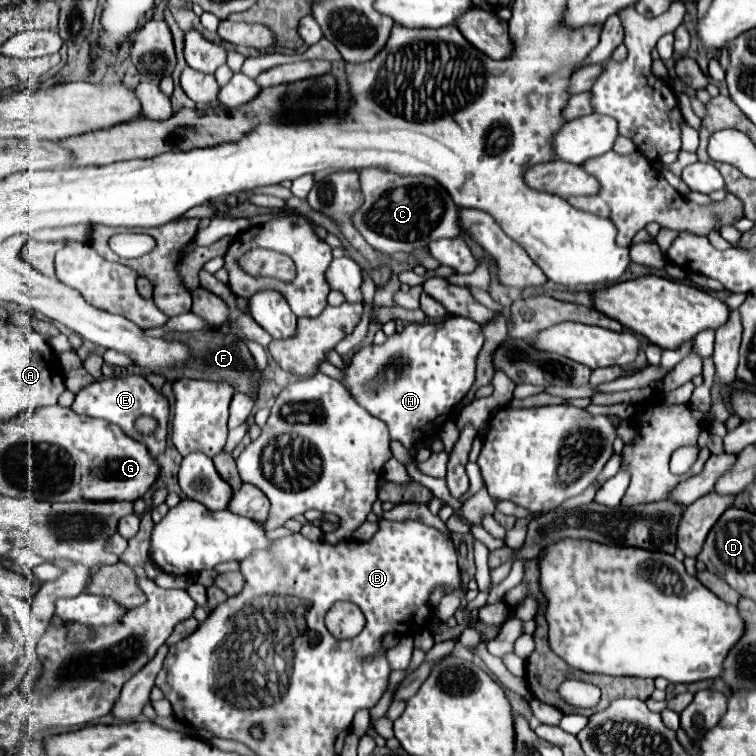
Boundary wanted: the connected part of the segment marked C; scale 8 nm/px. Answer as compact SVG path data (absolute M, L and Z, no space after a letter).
M386 168L360 170L364 204L354 214L354 226L364 232L364 240L380 252L412 252L430 240L456 238L460 234L460 208L452 196L430 176L398 176Z

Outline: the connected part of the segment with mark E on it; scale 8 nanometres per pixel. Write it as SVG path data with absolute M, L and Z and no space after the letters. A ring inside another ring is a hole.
M130 374L130 376L120 376L120 378L104 378L88 384L76 394L76 400L72 404L72 410L80 416L90 416L90 418L102 418L108 422L118 424L130 438L146 444L152 452L152 456L158 456L166 448L166 436L168 436L168 416L170 416L170 406L168 400L146 382L146 378ZM140 416L150 416L158 422L156 430L148 436L142 436L136 430L136 420Z

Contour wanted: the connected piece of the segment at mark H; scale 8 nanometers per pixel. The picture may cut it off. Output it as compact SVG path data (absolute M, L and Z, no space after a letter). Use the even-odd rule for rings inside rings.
M450 316L448 320L442 320L442 328L432 328L432 324L408 324L400 334L394 334L386 340L382 346L366 346L358 350L350 362L350 366L344 370L344 386L352 396L356 396L356 402L364 406L372 416L380 418L388 430L390 436L398 442L402 442L406 448L428 442L434 432L442 428L446 418L450 416L452 408L466 396L474 382L474 370L476 370L476 358L482 350L484 334L482 326L476 324L470 318L464 316ZM390 366L398 368L398 378L388 380L386 370Z

